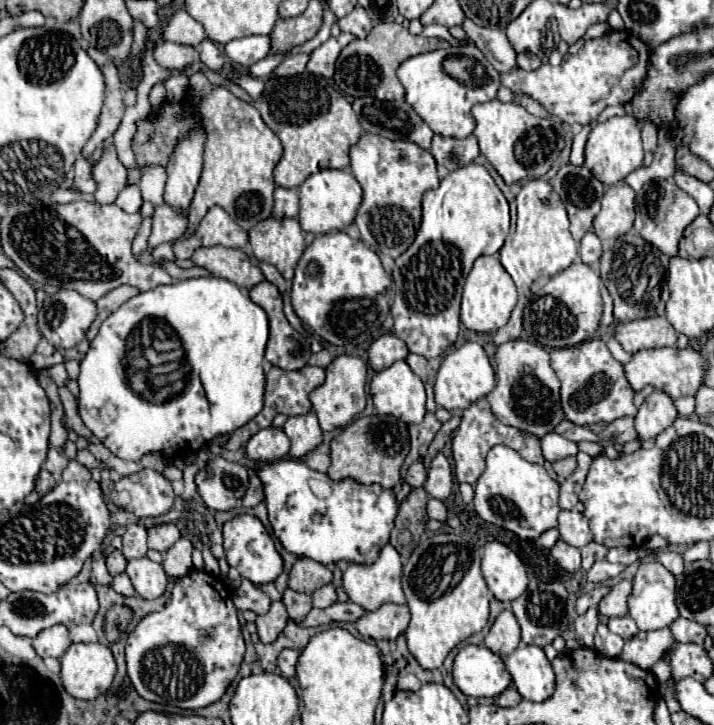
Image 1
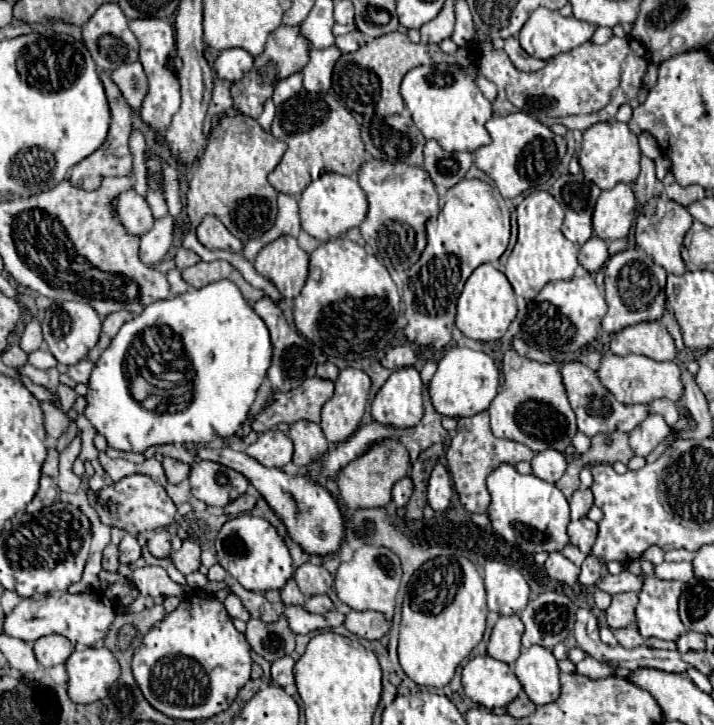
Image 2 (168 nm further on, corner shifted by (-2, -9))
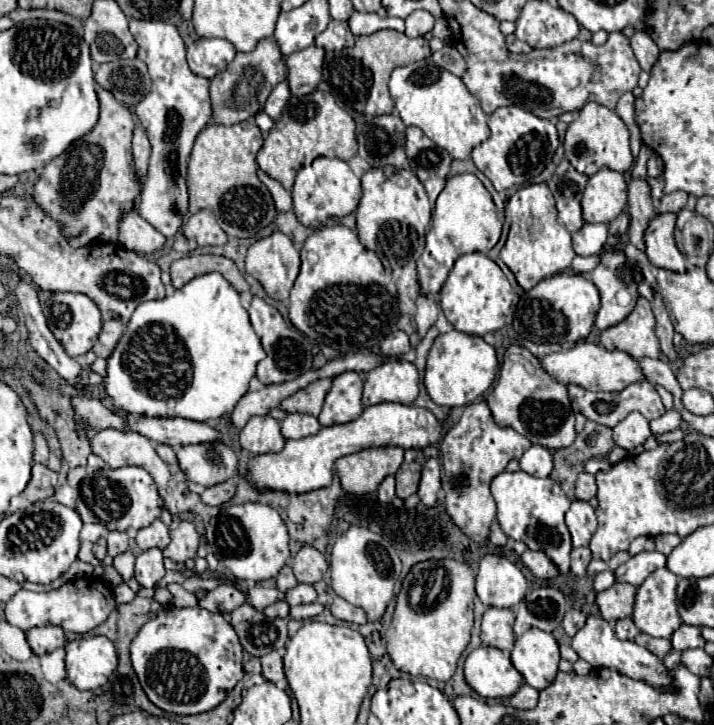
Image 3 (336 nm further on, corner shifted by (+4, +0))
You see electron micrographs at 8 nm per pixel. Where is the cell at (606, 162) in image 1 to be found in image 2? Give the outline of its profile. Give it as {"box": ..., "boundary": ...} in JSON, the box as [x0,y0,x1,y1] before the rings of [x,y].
{"box":[579,120,641,190],"boundary":[[[617,120],[597,122],[583,132],[579,164],[585,180],[595,182],[601,190],[613,188],[619,182],[623,184],[635,182],[639,176],[639,158],[641,158],[641,150],[637,144],[637,136],[629,132],[629,126],[625,122],[617,122]]]}

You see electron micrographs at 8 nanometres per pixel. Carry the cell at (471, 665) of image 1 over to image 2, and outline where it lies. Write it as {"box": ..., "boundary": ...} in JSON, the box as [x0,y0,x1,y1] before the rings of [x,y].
{"box":[461,656,523,708],"boundary":[[[491,656],[471,658],[463,668],[461,682],[465,694],[485,708],[507,706],[523,690],[513,670]]]}

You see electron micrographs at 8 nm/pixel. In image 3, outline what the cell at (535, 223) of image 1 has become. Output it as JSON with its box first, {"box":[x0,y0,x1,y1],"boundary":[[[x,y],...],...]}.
{"box":[501,183,573,291],"boundary":[[[545,183],[521,187],[511,199],[506,210],[513,215],[511,217],[511,231],[507,237],[505,247],[501,249],[501,261],[513,271],[517,283],[529,291],[545,277],[551,277],[555,273],[565,271],[573,257],[573,245],[571,245],[571,233],[557,223],[557,211],[555,211],[555,199]]]}

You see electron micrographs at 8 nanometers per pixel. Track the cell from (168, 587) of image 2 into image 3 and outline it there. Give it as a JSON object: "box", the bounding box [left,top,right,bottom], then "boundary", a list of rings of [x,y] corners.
{"box":[135,547,165,589],"boundary":[[[153,547],[149,551],[143,551],[137,561],[135,561],[135,579],[141,587],[153,589],[157,583],[165,577],[165,567],[163,567],[163,555],[161,549]]]}

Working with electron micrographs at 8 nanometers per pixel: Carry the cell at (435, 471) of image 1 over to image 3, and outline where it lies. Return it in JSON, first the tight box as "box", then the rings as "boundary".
{"box":[417,457,441,507],"boundary":[[[431,457],[431,459],[427,459],[427,463],[423,467],[417,495],[421,497],[421,503],[425,503],[427,507],[433,507],[437,501],[439,489],[441,489],[441,465],[435,457]]]}

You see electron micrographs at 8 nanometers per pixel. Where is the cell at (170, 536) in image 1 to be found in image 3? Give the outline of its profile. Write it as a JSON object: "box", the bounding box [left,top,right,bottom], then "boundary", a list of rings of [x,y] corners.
{"box":[137,519,169,551],"boundary":[[[159,519],[137,533],[137,545],[141,551],[147,551],[151,547],[165,549],[167,543],[169,543],[169,529]]]}

